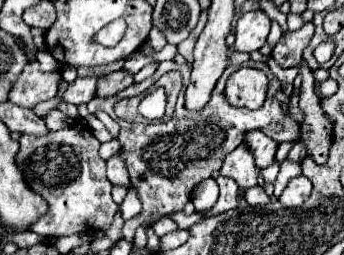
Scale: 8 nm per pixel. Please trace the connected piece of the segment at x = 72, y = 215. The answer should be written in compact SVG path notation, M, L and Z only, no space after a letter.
M78 122L56 132L48 132L44 136L24 134L20 138L16 164L22 170L22 178L36 194L40 194L48 202L48 212L30 226L32 232L44 238L58 238L58 236L70 236L70 234L90 232L90 230L106 230L112 224L118 206L110 196L112 184L106 180L106 162L100 158L98 150L100 150L100 142L94 138L92 130Z

